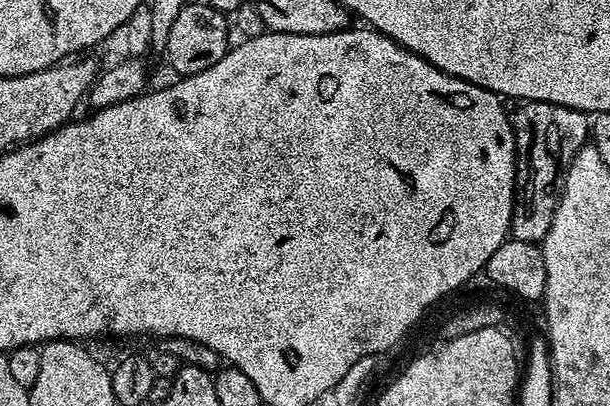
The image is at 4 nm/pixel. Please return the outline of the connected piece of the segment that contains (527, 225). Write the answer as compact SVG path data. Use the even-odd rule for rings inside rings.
M524 101L516 104L516 109L510 114L511 126L513 127L513 135L515 136L515 187L517 196L515 206L513 207L513 215L511 216L511 232L510 236L516 241L533 241L542 243L545 235L549 231L549 227L553 223L553 215L555 214L555 204L559 202L559 193L561 179L567 174L567 168L573 163L573 159L577 155L577 151L581 151L583 145L589 141L589 117L588 114L577 111L573 107L561 107L557 103L545 103L544 101Z

